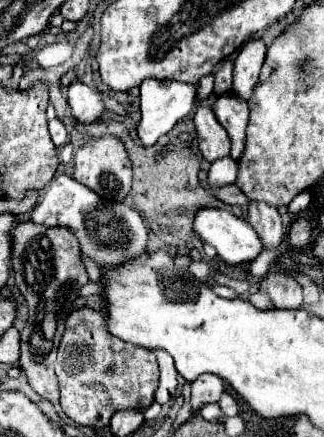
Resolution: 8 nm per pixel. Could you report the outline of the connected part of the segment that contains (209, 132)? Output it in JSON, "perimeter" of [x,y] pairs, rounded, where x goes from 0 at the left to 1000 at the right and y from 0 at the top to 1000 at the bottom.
{"perimeter":[[[614,245],[596,268],[596,281],[608,300],[614,346],[639,368],[664,368],[707,355],[701,300],[664,272],[651,245]]]}

